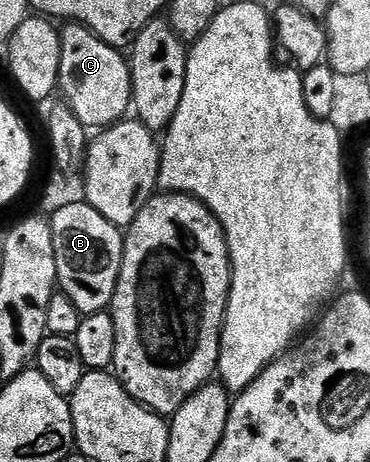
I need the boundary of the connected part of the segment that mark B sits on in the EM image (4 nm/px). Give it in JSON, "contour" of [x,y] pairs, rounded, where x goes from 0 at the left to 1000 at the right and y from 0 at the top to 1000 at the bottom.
{"contour":[[[208,433],[197,442],[178,444],[176,450],[135,465],[132,478],[141,494],[143,554],[151,558],[157,626],[214,669],[216,682],[289,671],[311,639],[332,569],[335,500],[295,476],[284,476],[284,468],[273,468],[273,459],[262,459],[262,450],[251,450],[230,433]]]}

